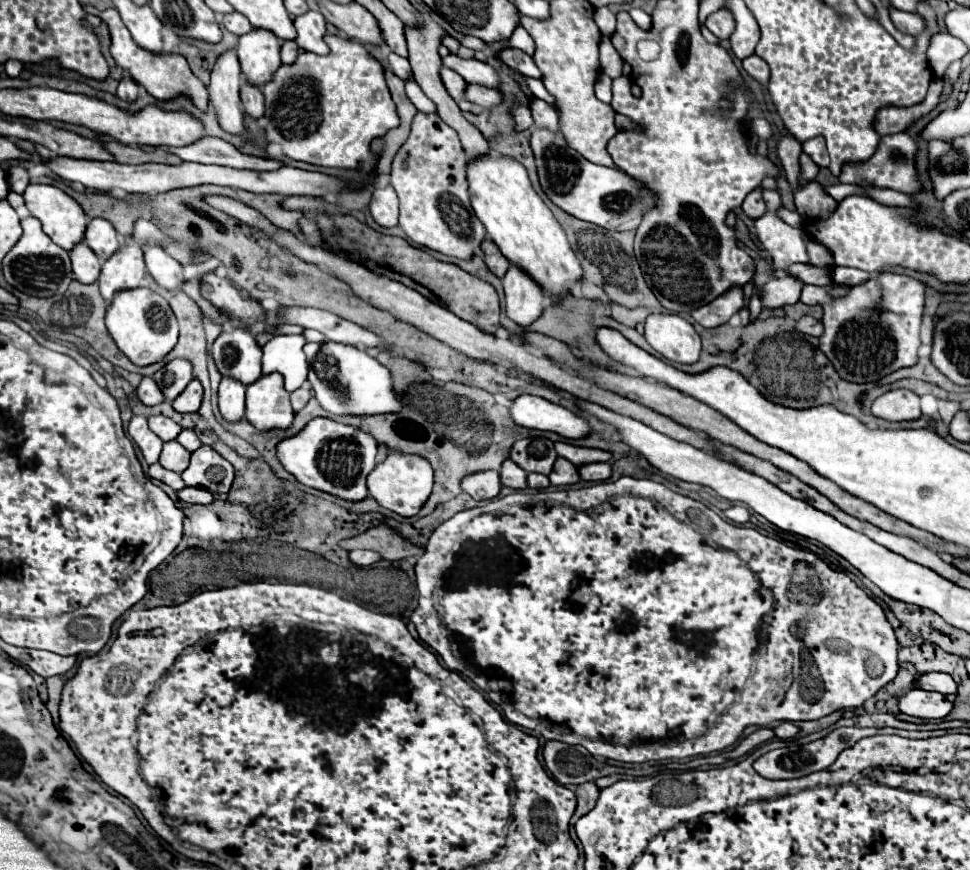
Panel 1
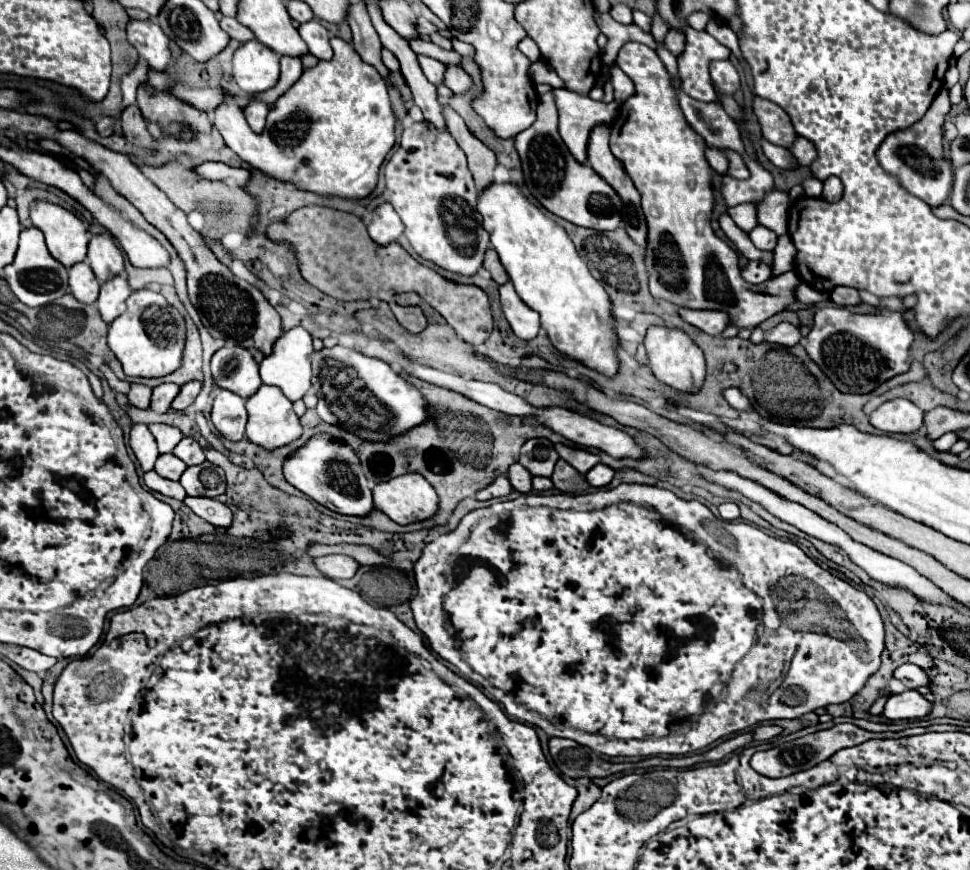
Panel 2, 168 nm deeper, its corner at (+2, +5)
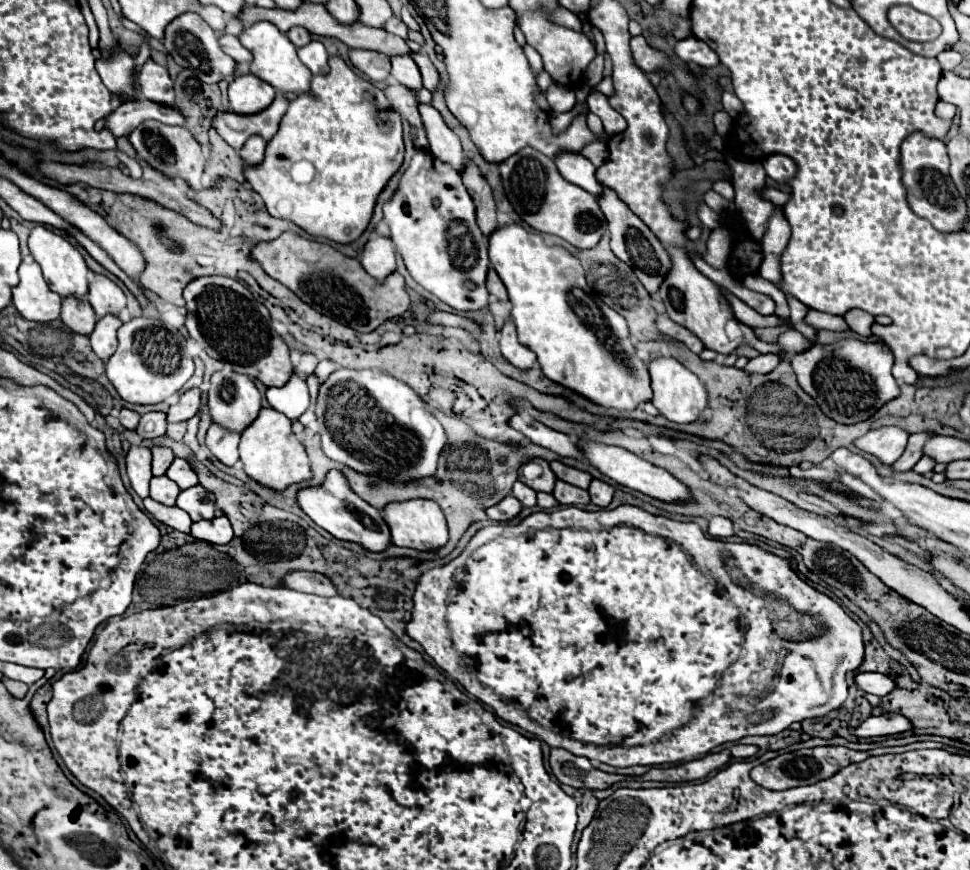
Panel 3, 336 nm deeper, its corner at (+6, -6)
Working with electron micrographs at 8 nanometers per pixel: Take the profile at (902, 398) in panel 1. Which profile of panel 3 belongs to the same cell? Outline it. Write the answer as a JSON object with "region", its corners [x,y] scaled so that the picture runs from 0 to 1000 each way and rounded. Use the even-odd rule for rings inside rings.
{"region":[[[908,490],[902,494],[896,494],[892,501],[881,506],[881,513],[890,520],[896,520],[912,533],[921,533],[933,517],[937,506],[937,497],[933,497],[927,490]]]}

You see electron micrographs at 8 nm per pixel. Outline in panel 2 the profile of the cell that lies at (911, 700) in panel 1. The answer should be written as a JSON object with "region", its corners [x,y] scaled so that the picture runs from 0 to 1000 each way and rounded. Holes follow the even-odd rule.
{"region":[[[933,794],[927,799],[919,799],[912,808],[910,822],[916,829],[927,829],[927,826],[952,826],[958,820],[960,808],[952,803],[949,797],[945,794]]]}

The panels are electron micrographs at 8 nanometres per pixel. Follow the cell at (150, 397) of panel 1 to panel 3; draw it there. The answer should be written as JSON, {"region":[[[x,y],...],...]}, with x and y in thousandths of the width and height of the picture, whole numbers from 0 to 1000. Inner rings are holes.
{"region":[[[127,469],[127,471],[123,474],[123,483],[125,483],[125,487],[127,487],[131,494],[139,494],[141,487],[143,487],[143,480],[145,480],[145,476],[139,474],[139,471]]]}

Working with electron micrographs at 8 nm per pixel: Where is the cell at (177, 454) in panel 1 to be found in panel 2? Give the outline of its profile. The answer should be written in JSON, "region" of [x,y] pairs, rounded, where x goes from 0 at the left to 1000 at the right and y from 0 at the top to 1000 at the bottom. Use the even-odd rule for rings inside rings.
{"region":[[[172,521],[172,523],[164,523],[162,532],[160,532],[160,541],[164,548],[170,548],[170,551],[176,551],[176,553],[185,553],[187,544],[191,541],[191,532],[187,528],[182,528],[178,521]]]}

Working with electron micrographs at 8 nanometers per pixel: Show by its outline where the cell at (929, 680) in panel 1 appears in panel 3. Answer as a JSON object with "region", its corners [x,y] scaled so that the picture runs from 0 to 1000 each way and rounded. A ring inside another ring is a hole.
{"region":[[[890,772],[881,777],[881,784],[888,793],[892,793],[894,798],[902,798],[902,800],[914,800],[925,786],[912,777],[912,775],[902,775],[902,772]]]}

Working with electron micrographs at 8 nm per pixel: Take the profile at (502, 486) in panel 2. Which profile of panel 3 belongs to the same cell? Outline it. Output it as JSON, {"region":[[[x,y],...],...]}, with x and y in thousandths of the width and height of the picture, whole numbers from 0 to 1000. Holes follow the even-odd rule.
{"region":[[[521,570],[514,579],[510,579],[510,582],[506,582],[506,584],[500,586],[500,591],[502,591],[504,598],[516,598],[516,600],[527,598],[535,589],[537,589],[537,577],[533,577],[529,570]]]}

